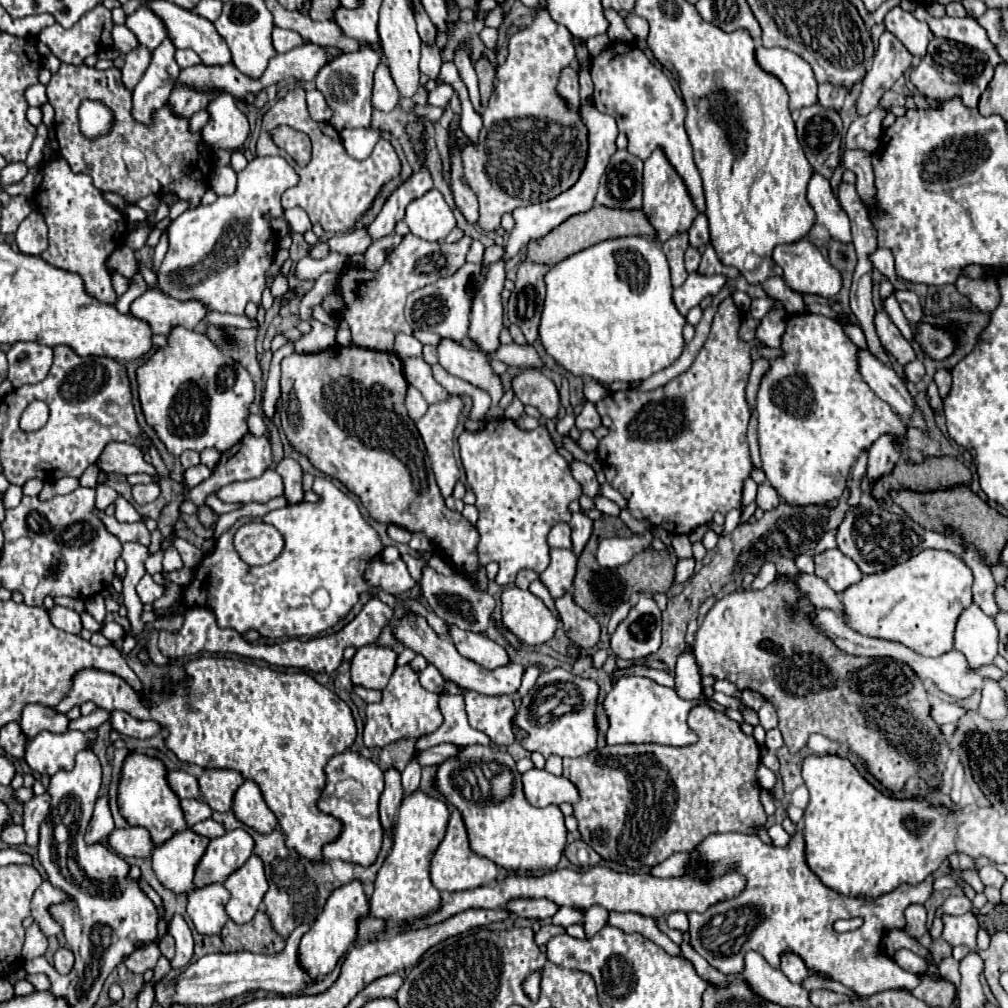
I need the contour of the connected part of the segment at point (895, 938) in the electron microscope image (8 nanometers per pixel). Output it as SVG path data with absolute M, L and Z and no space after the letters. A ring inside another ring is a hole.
M902 929L890 931L890 933L886 935L886 949L888 949L888 955L892 957L894 951L898 951L898 949L902 949L902 947L914 951L916 955L920 955L920 957L924 957L924 959L928 959L928 957L932 955L932 951L930 951L928 947L920 945L916 939L910 939Z

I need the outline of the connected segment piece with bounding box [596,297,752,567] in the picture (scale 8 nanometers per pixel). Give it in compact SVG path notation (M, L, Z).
M726 297L712 321L712 333L696 355L692 367L674 377L664 387L652 391L616 391L602 399L596 407L600 415L608 415L612 419L610 431L598 443L598 455L602 463L612 465L616 469L616 477L610 483L614 489L622 493L628 501L628 511L638 521L648 521L648 527L642 535L632 535L628 539L604 539L598 547L598 563L602 567L620 567L628 563L636 553L650 549L654 533L664 529L668 533L680 535L690 533L702 523L710 521L716 511L726 515L730 509L740 507L742 501L742 481L752 471L752 459L746 443L748 429L748 403L744 397L748 373L752 367L750 361L750 343L738 339L740 313L734 305L732 297Z

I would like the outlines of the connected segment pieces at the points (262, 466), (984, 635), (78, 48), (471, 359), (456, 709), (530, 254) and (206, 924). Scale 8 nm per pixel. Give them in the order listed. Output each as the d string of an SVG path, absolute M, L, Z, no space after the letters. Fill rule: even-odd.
M244 435L242 441L238 441L232 449L228 449L226 453L222 453L218 465L214 467L212 475L202 481L200 485L196 485L194 489L190 489L188 493L188 499L198 507L198 521L204 525L204 527L214 527L216 521L218 521L218 513L206 505L206 499L210 495L216 495L220 487L228 485L228 483L234 483L234 481L248 481L248 479L254 479L254 477L260 477L268 467L272 465L272 449L270 449L270 443L266 437L252 437L252 435Z
M974 603L958 617L954 649L968 659L970 667L990 665L998 653L998 629L994 619L984 615Z
M96 5L90 13L82 15L80 21L64 29L62 25L54 23L50 29L42 29L38 39L50 47L50 51L62 61L70 65L80 65L92 53L104 49L104 29L108 27L108 49L112 47L112 17L104 5Z
M440 339L438 343L438 363L454 377L460 377L484 391L492 397L492 409L486 413L484 421L492 421L504 417L504 411L498 407L502 397L502 385L498 375L494 375L486 355L478 349L466 349L452 339Z
M440 695L440 711L444 715L444 723L438 731L422 737L416 741L416 749L428 749L438 743L454 743L454 745L472 745L482 743L490 745L490 739L468 725L466 711L464 711L464 697L462 695Z
M594 205L586 213L578 213L574 217L568 217L562 225L552 229L546 237L530 241L526 249L526 257L532 263L544 263L544 265L556 265L562 259L570 257L572 253L578 253L594 243L600 243L604 239L616 239L626 235L642 235L642 237L656 237L654 227L648 223L646 215L642 211L624 211L624 209L610 209L602 205Z
M212 883L202 889L194 889L188 893L188 915L194 921L194 927L202 935L216 935L228 915L224 911L230 893L222 883Z

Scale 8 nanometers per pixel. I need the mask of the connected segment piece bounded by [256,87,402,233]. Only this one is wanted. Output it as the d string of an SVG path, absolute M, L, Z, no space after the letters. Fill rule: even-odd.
M296 87L292 91L288 91L272 109L266 111L264 115L264 123L262 123L262 133L256 145L256 153L258 155L280 155L284 157L298 173L300 181L296 187L284 191L282 195L282 207L290 209L294 205L302 207L312 223L320 223L324 227L324 231L330 233L346 233L350 229L354 229L354 225L358 223L360 217L364 217L372 203L376 201L376 197L380 195L380 189L384 187L384 183L388 183L390 179L398 177L402 171L402 163L398 153L394 151L394 147L390 145L390 141L380 139L372 151L372 155L364 161L356 161L352 157L348 157L340 133L326 121L314 121L306 109L306 91L302 87ZM274 125L290 125L292 129L304 131L310 139L312 139L312 161L306 167L300 167L294 163L294 159L280 147L276 147L270 139L270 129Z

